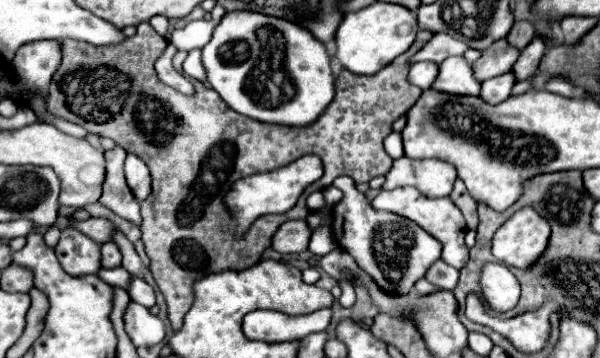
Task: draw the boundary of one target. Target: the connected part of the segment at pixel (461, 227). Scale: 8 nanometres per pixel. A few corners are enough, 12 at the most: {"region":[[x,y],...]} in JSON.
{"region":[[416,188],[380,190],[376,210],[416,222],[442,242],[442,260],[464,268],[466,222],[450,198]]}

